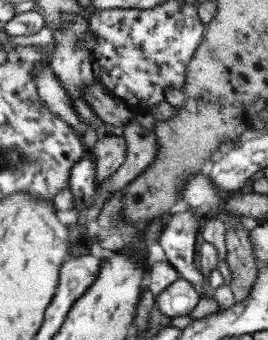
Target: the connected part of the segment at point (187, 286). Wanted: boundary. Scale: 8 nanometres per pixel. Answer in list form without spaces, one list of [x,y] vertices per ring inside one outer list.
[[[182,278],[173,281],[155,298],[157,311],[168,318],[187,316],[200,300],[194,286]]]

